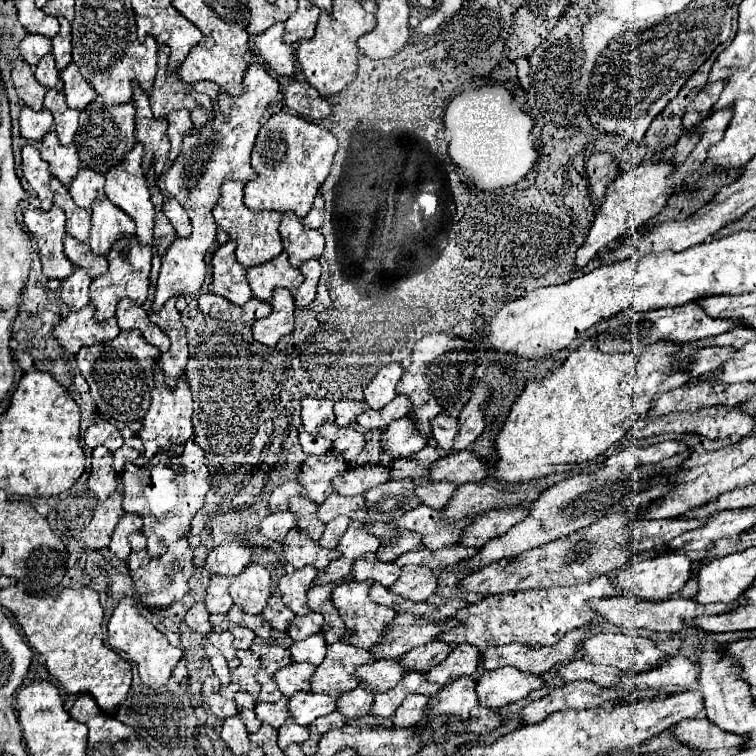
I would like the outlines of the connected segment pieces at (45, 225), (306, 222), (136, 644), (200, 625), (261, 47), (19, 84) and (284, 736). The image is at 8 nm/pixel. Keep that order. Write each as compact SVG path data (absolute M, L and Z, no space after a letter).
M51 208L49 212L43 212L43 210L25 210L23 212L23 220L25 220L25 226L27 230L33 234L33 238L37 240L39 244L39 256L41 256L41 262L43 262L43 274L47 278L59 278L59 280L65 280L71 276L73 268L71 268L71 262L65 260L65 254L63 254L63 238L65 238L65 214L59 210L59 208Z
M321 194L315 198L311 212L301 220L301 224L305 228L315 228L315 230L323 226L323 196Z
M123 598L119 602L119 606L115 608L115 612L113 612L111 620L109 620L109 626L107 626L107 644L113 650L125 652L137 664L141 684L151 686L151 688L165 686L169 682L169 678L171 678L173 668L183 658L183 650L171 646L167 642L167 638L139 614L133 598Z
M203 606L201 608L191 608L189 612L187 612L187 616L185 616L185 622L187 622L187 626L191 628L191 630L195 630L195 632L209 632L211 628L209 628L209 612L205 612L203 610Z
M273 24L267 32L255 38L253 52L261 58L261 62L275 74L291 76L293 74L293 48L283 44L283 24Z
M23 60L13 62L13 84L15 84L17 96L21 98L21 102L25 106L29 106L35 112L43 110L43 96L45 96L47 88L43 88L35 80L33 68L27 62L23 62Z
M291 718L277 730L277 734L279 734L277 744L281 750L285 750L289 744L301 744L309 738L309 730L305 726L295 724L295 720L291 720Z

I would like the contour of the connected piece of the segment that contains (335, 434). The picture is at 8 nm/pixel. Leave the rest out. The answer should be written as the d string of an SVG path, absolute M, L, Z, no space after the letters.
M325 423L318 428L320 436L333 442L333 452L339 452L345 460L353 460L365 446L363 434L353 428L339 428L335 423Z

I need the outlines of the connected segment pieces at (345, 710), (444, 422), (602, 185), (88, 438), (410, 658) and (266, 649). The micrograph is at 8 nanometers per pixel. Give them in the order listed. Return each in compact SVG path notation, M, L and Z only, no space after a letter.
M355 688L351 692L345 692L343 696L337 698L337 710L347 718L361 718L365 714L369 714L371 708L371 700L373 700L373 692L367 692L365 688Z
M437 414L431 420L431 436L443 452L453 450L455 434L457 434L457 418L451 418L447 414Z
M597 152L591 154L591 158L585 164L587 180L589 180L589 192L591 192L591 204L595 210L599 210L607 186L621 174L617 160L613 154Z
M99 422L99 424L93 424L85 430L85 436L83 436L85 444L89 448L97 448L97 446L105 446L109 452L117 452L121 446L123 446L123 438L121 438L121 432L109 424L109 422Z
M433 640L419 648L413 648L411 652L407 652L407 656L401 656L399 664L403 664L407 672L425 672L437 666L439 662L443 662L451 654L451 650L453 648L449 644L443 644L441 640Z
M255 640L251 644L251 652L261 658L261 664L269 676L273 676L279 668L285 668L291 664L289 650L281 648L281 646L267 646L267 644L261 644L259 640Z

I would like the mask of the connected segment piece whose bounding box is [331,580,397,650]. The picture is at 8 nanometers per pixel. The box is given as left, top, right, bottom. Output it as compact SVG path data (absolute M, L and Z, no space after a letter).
M345 580L341 584L337 584L331 592L331 600L333 600L333 606L339 610L339 616L341 620L345 622L347 626L347 632L349 632L349 642L357 648L373 648L381 638L383 638L383 632L387 628L387 624L391 624L391 620L395 618L397 612L393 612L391 608L383 608L383 606L377 606L377 604L371 604L371 598L367 596L367 590L371 588L369 582L357 582L357 580Z

